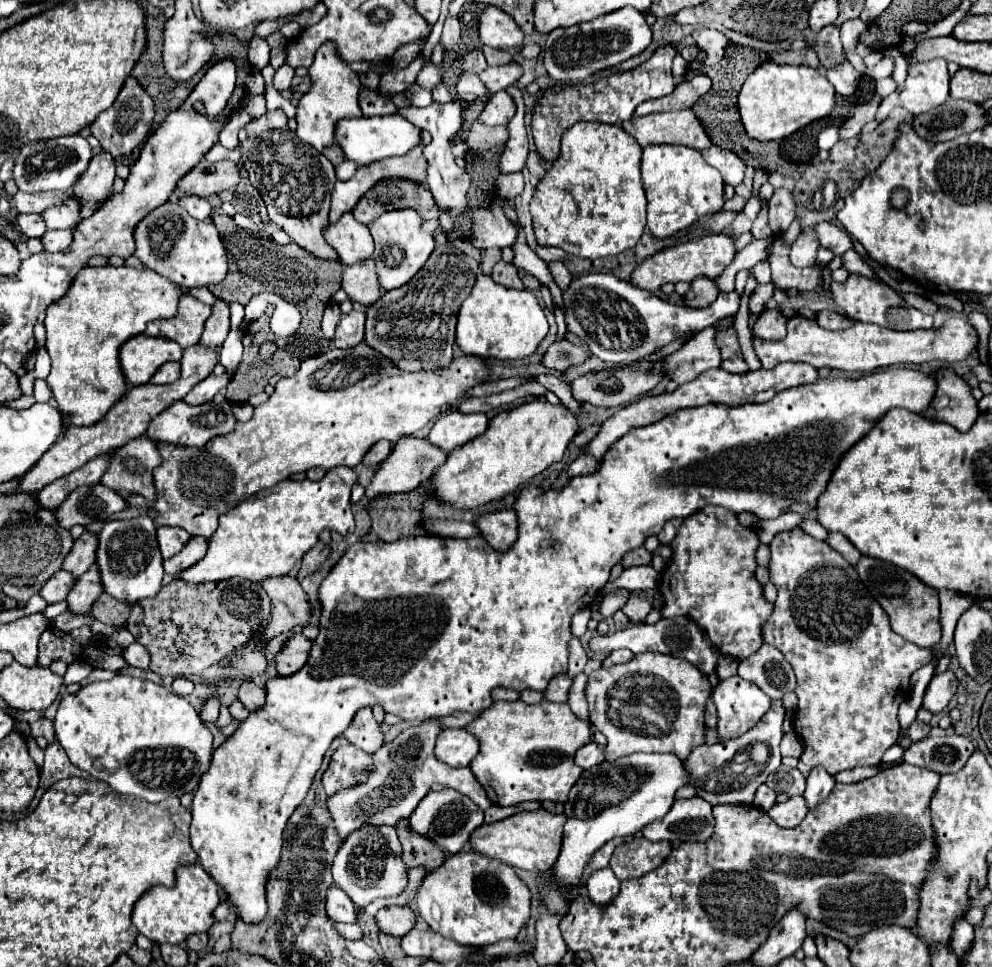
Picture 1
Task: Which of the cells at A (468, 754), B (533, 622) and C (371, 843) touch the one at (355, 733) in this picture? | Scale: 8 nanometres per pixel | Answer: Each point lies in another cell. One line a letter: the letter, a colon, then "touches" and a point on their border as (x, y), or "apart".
A: apart
B: touches (354, 717)
C: apart

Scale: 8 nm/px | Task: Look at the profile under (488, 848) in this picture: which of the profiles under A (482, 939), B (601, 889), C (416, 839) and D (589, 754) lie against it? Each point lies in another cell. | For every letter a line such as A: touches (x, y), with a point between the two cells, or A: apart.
A: touches (492, 858)
B: apart
C: apart
D: apart

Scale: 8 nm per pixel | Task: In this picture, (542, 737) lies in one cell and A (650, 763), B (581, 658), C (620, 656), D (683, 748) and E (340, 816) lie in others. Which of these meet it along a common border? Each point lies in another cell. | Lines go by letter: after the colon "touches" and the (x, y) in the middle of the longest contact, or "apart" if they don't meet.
A: touches (572, 786)
B: apart
C: apart
D: touches (592, 723)
E: touches (480, 784)

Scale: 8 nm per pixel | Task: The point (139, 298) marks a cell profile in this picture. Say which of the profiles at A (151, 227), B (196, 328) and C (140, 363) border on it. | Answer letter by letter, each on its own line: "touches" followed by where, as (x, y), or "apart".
A: touches (165, 277)
B: touches (165, 318)
C: touches (119, 358)

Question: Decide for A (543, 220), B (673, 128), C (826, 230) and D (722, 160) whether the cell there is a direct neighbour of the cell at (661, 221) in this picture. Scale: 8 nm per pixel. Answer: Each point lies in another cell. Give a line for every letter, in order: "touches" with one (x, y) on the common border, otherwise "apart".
A: touches (643, 189)
B: touches (674, 144)
C: apart
D: touches (713, 167)

